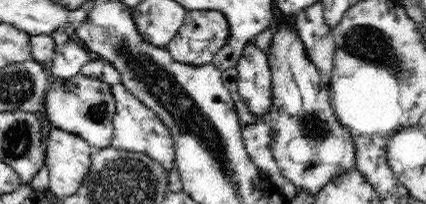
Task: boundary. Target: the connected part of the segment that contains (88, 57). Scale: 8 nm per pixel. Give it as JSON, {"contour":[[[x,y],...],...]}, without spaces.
{"contour":[[[65,43],[53,57],[51,70],[53,79],[71,79],[81,74],[81,69],[95,57],[87,51],[87,48],[79,43]]]}

